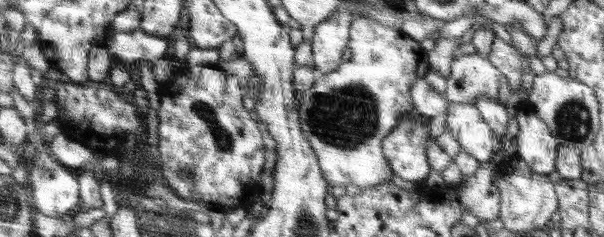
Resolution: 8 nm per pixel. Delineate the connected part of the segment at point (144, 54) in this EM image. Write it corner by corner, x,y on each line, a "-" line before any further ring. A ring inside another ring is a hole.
139,28
132,32
115,32
104,45
116,59
133,64
141,58
150,58
154,62
164,57
169,50
169,39
151,36

